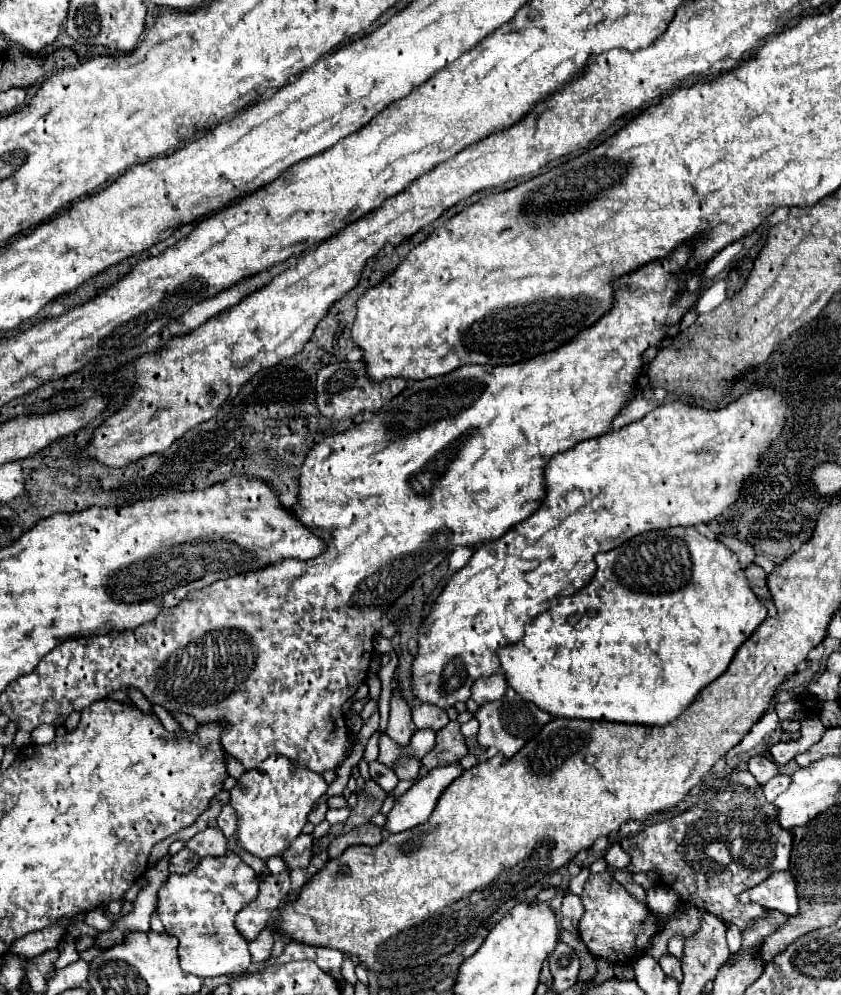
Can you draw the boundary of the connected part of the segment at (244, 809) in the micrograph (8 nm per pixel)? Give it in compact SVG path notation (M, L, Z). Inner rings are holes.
M268 757L258 769L246 771L234 789L230 789L230 805L238 815L238 847L260 857L262 861L280 855L302 833L314 803L324 791L326 781L318 773L294 769L286 757Z

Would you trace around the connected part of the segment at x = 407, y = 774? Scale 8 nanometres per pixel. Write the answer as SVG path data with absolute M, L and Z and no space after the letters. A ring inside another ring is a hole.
M400 759L394 767L394 773L398 779L414 779L420 771L420 761L418 759Z

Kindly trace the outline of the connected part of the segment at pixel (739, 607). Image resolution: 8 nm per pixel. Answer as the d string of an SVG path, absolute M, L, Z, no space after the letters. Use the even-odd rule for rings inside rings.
M670 527L660 531L648 531L640 537L634 537L620 547L598 553L596 555L596 575L594 579L580 589L578 593L564 597L560 603L552 605L546 613L538 615L532 623L526 625L526 633L520 641L498 649L500 667L508 685L526 701L538 705L542 711L550 713L552 717L568 717L568 719L598 719L598 721L616 721L616 723L638 723L638 725L664 725L674 721L678 713L684 713L688 705L696 701L700 691L718 679L730 665L738 647L754 633L754 629L766 619L766 607L762 601L752 593L748 579L738 563L734 551L730 551L720 541L710 541L698 533L696 527Z

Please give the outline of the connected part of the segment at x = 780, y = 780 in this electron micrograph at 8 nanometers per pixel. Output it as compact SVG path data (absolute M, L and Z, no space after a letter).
M776 775L774 779L770 779L770 781L762 787L766 801L774 801L774 797L780 795L782 791L786 791L788 785L790 785L790 777L788 777L788 775Z

